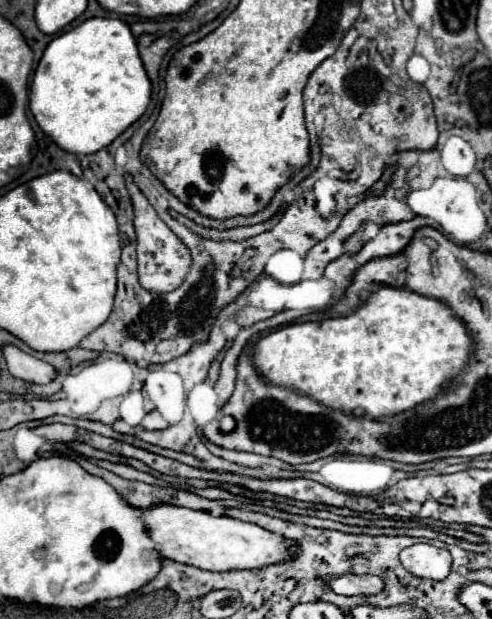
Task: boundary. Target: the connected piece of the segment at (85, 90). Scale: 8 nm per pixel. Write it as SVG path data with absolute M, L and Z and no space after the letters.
M92 17L52 39L34 71L30 109L40 129L64 151L96 153L126 131L150 103L150 79L130 27L122 19Z

